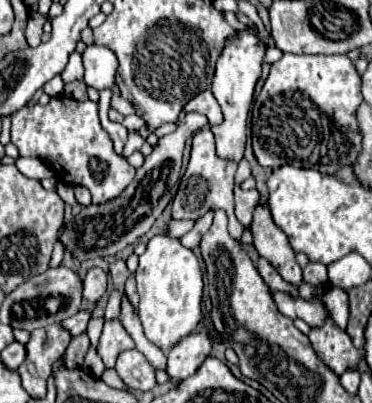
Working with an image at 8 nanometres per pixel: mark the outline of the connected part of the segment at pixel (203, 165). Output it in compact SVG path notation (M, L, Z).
M202 128L194 134L194 144L192 144L192 156L188 162L188 168L180 180L178 192L172 200L172 218L180 220L180 218L188 218L188 220L198 220L200 216L204 216L208 210L218 210L222 208L228 214L228 222L230 222L230 236L240 240L244 226L236 220L234 216L234 174L236 174L236 162L224 160L216 156L216 148L214 148L214 134L210 132L210 128Z

